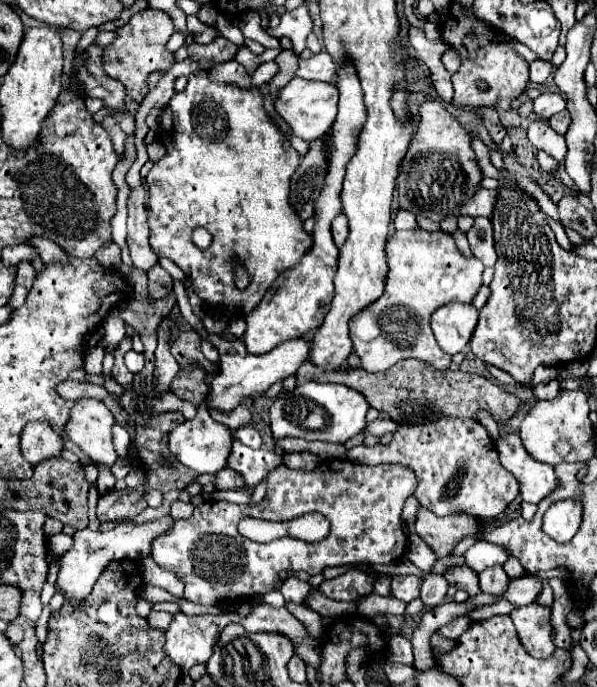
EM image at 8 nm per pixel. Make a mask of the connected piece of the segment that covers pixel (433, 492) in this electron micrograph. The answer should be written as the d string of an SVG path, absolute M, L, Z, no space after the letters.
M441 418L439 422L431 424L421 424L421 426L399 426L395 432L393 440L389 444L377 444L373 448L367 446L355 446L347 450L347 458L359 464L395 464L401 468L411 470L417 476L417 490L415 498L431 510L437 516L447 516L447 514L469 514L475 518L495 518L505 510L505 506L519 494L519 484L511 472L503 468L499 462L497 448L493 440L489 438L487 430L477 422L469 418Z

